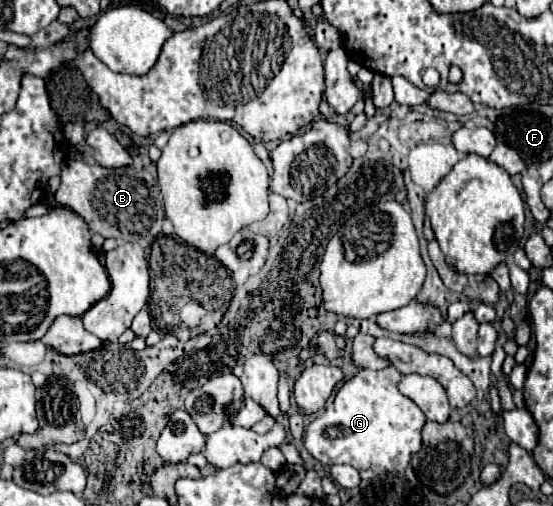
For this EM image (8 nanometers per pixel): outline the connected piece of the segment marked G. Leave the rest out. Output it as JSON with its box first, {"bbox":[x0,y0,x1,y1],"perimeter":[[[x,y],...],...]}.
{"bbox":[304,365,426,473],"perimeter":[[[392,365],[380,371],[360,369],[352,379],[348,379],[344,387],[336,393],[332,409],[326,409],[320,417],[316,417],[310,425],[306,425],[304,445],[310,451],[310,455],[318,459],[322,465],[346,463],[360,471],[374,469],[376,473],[404,471],[412,455],[422,449],[422,427],[426,423],[426,417],[412,399],[408,399],[406,395],[398,391],[400,379],[402,379],[402,373]]]}

